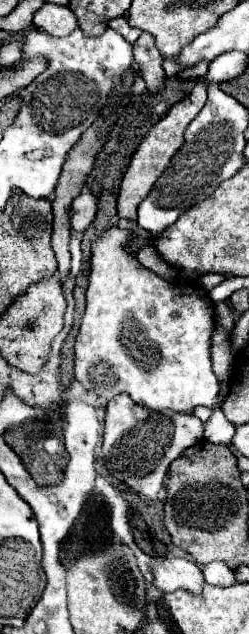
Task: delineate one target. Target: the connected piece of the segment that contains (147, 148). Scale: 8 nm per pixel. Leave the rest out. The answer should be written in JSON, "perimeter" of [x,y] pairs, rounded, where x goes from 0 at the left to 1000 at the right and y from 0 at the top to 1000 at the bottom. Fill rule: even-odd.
{"perimeter":[[[791,129],[775,136],[759,155],[743,155],[711,167],[695,167],[679,174],[679,180],[655,189],[639,189],[598,205],[598,211],[574,218],[574,224],[558,227],[558,233],[542,237],[542,243],[526,249],[526,259],[502,268],[502,278],[494,278],[494,287],[486,287],[486,297],[478,297],[478,312],[470,312],[470,338],[478,338],[478,344],[510,344],[526,350],[550,347],[550,325],[558,325],[558,319],[598,306],[598,300],[631,287],[647,268],[663,268],[679,262],[679,252],[727,233],[743,202],[807,177],[823,158],[831,158],[831,136],[815,129]]]}

